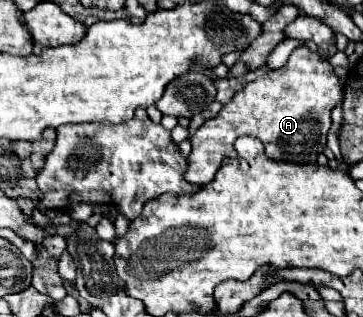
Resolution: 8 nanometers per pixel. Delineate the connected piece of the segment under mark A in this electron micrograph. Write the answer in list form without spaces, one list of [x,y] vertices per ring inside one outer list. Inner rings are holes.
[[[306,46],[296,48],[288,64],[280,70],[270,70],[266,76],[250,82],[244,86],[242,92],[238,92],[222,110],[216,118],[206,120],[196,134],[190,138],[192,142],[192,154],[188,156],[190,164],[186,170],[186,180],[192,184],[208,184],[212,182],[212,176],[216,176],[218,168],[226,158],[232,158],[234,154],[234,140],[238,136],[256,136],[262,140],[266,154],[274,160],[286,160],[286,162],[316,162],[318,154],[324,152],[326,148],[326,136],[332,126],[332,108],[342,102],[342,92],[344,80],[336,76],[334,66],[330,66],[326,60],[320,58],[318,52],[310,52]]]

